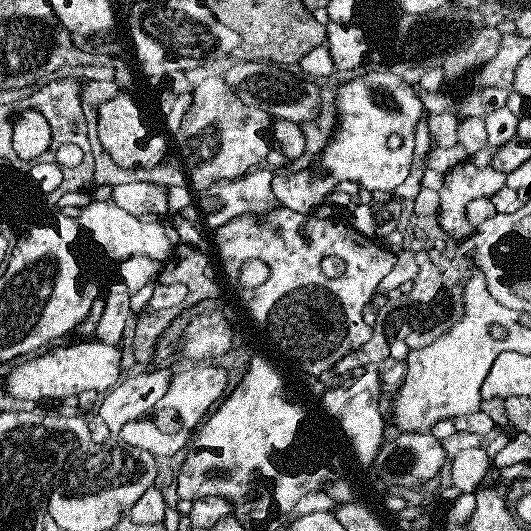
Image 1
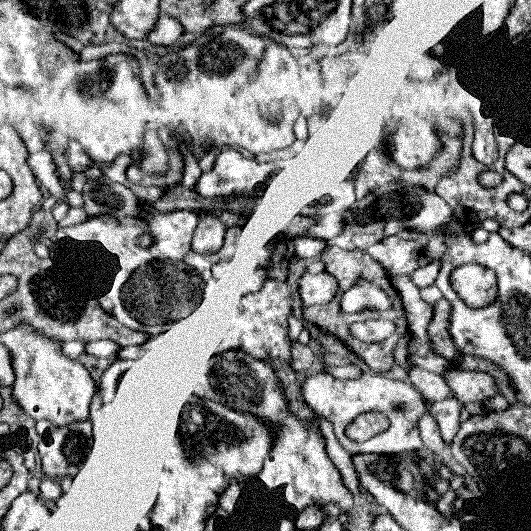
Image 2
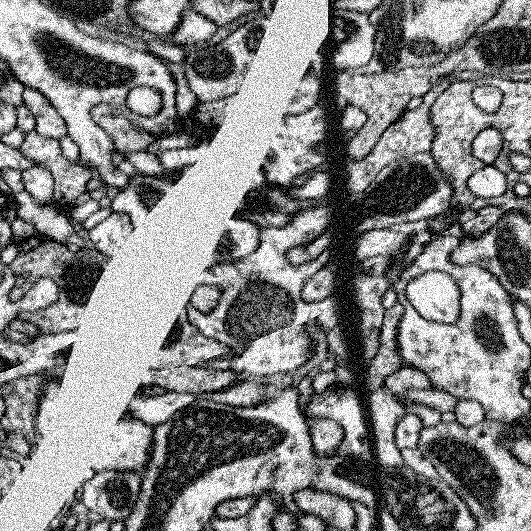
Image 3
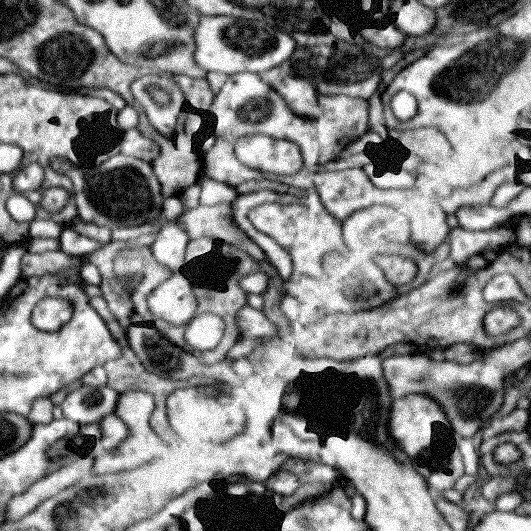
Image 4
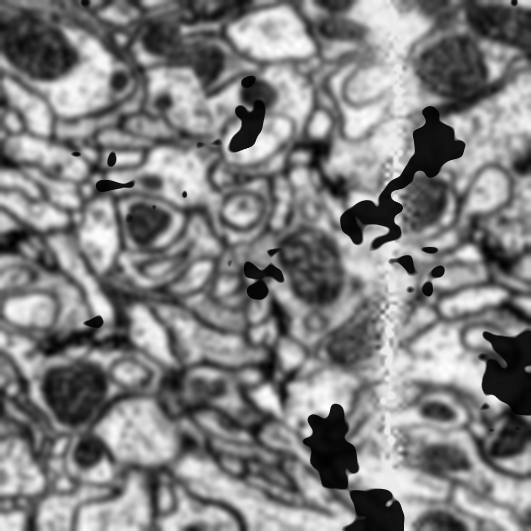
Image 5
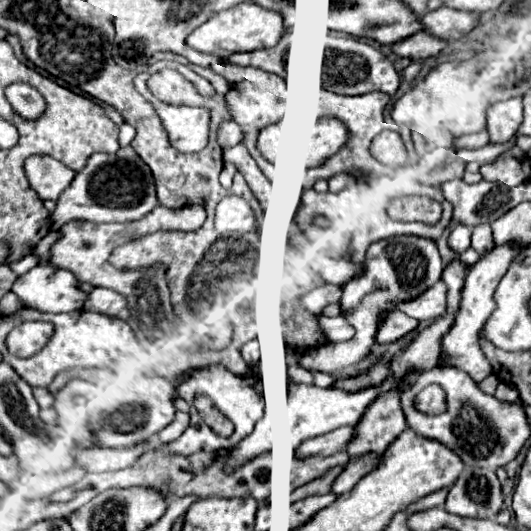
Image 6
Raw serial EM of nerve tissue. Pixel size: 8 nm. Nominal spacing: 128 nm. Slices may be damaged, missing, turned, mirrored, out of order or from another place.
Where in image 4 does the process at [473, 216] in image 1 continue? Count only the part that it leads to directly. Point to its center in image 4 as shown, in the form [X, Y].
[506, 192]

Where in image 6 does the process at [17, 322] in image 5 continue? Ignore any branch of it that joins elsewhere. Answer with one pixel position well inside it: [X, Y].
[511, 329]

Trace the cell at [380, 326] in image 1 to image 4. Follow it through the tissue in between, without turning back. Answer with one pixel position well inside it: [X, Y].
[450, 309]

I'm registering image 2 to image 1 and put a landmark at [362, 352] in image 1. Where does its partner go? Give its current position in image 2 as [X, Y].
[110, 319]

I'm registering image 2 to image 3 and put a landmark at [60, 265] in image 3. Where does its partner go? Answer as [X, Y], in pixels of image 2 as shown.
[27, 276]

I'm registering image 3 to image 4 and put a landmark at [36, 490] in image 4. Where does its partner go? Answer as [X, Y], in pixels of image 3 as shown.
[469, 494]

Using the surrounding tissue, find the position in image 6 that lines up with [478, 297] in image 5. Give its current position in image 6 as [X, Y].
[44, 280]

